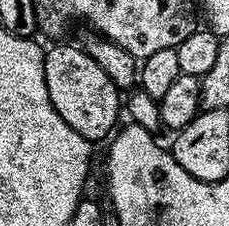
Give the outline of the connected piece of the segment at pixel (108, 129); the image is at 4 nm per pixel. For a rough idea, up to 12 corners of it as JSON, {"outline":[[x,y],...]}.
{"outline":[[77,44],[45,50],[52,107],[97,143],[120,91]]}

